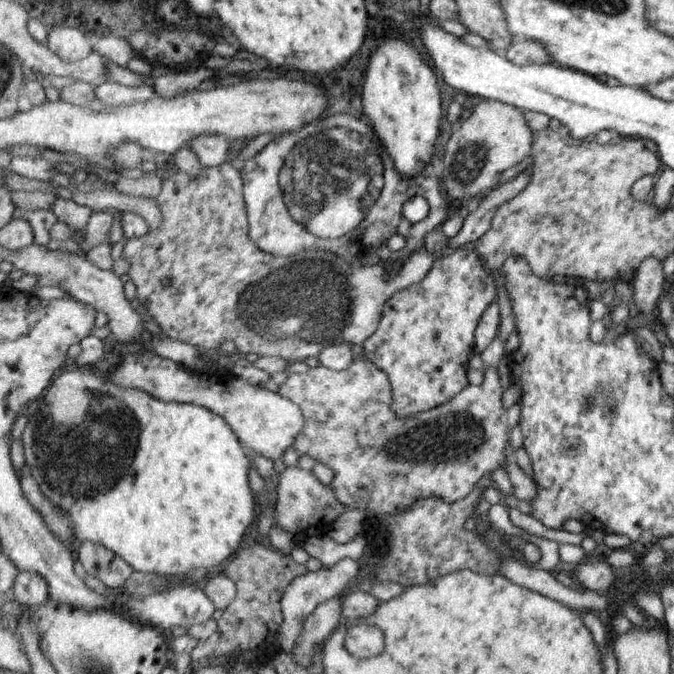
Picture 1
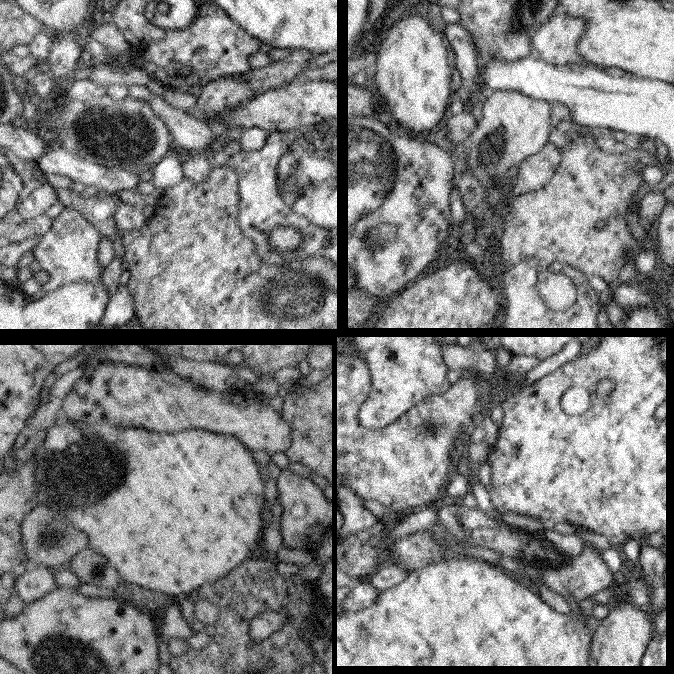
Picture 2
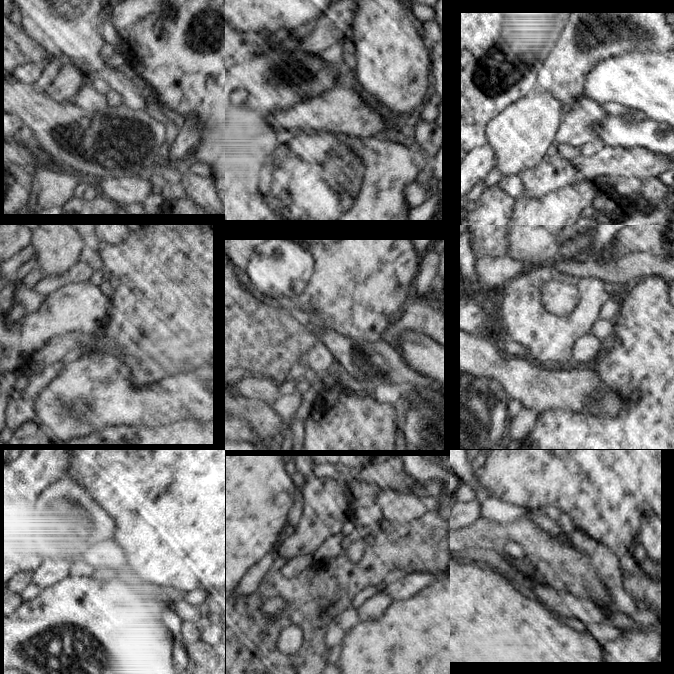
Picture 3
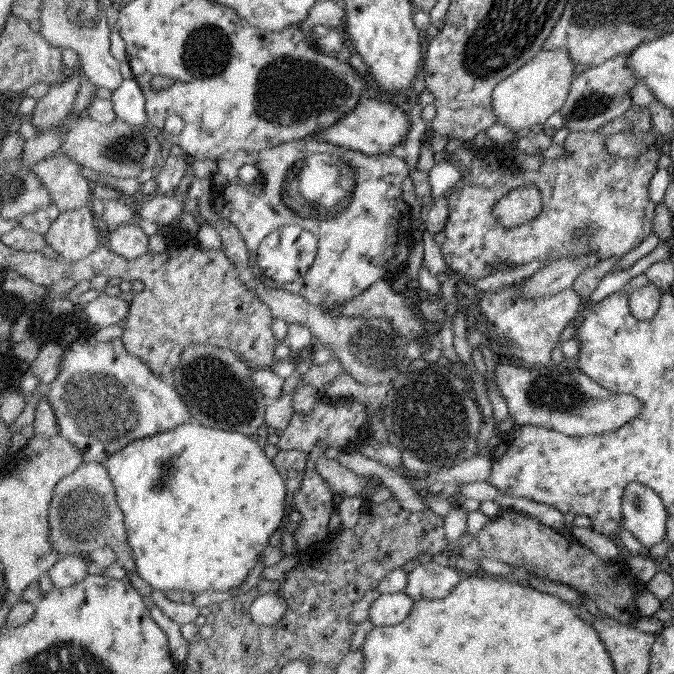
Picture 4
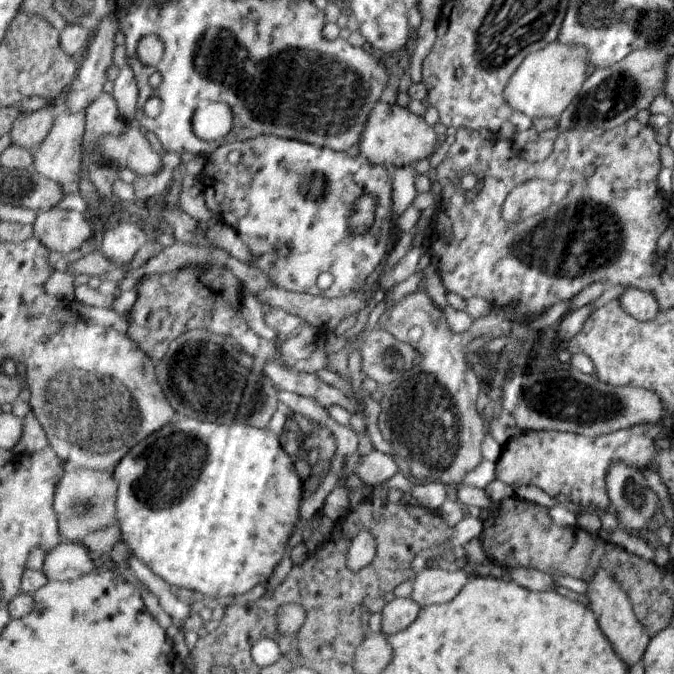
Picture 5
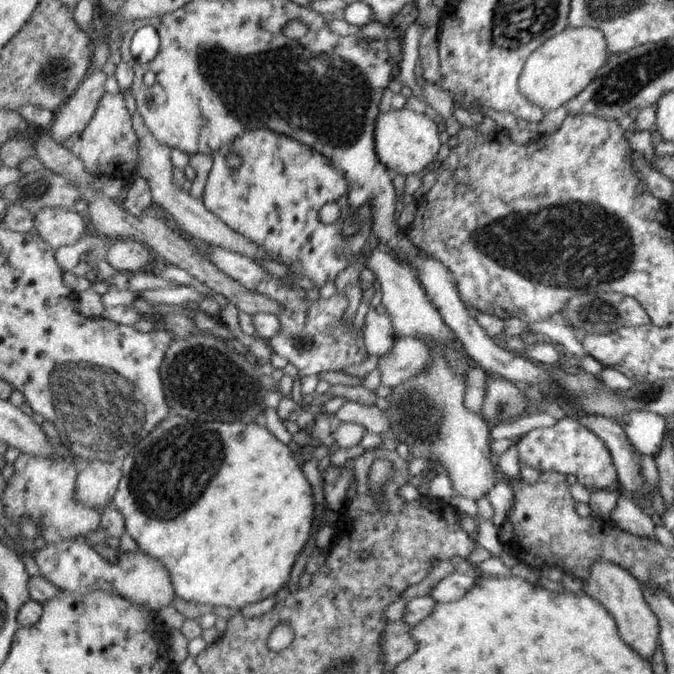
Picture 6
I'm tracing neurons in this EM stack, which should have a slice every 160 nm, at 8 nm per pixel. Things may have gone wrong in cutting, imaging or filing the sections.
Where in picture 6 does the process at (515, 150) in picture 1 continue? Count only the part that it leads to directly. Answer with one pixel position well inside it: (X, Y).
(567, 62)

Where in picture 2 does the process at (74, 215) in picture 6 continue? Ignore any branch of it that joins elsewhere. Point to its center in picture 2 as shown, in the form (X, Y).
(70, 254)

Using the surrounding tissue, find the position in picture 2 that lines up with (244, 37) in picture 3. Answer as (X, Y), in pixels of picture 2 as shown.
(264, 36)

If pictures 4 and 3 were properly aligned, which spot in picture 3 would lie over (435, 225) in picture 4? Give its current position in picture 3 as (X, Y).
(430, 245)

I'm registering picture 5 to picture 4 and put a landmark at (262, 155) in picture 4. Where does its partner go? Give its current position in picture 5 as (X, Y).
(265, 151)

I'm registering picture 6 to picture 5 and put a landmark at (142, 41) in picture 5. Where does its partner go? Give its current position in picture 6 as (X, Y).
(139, 36)

